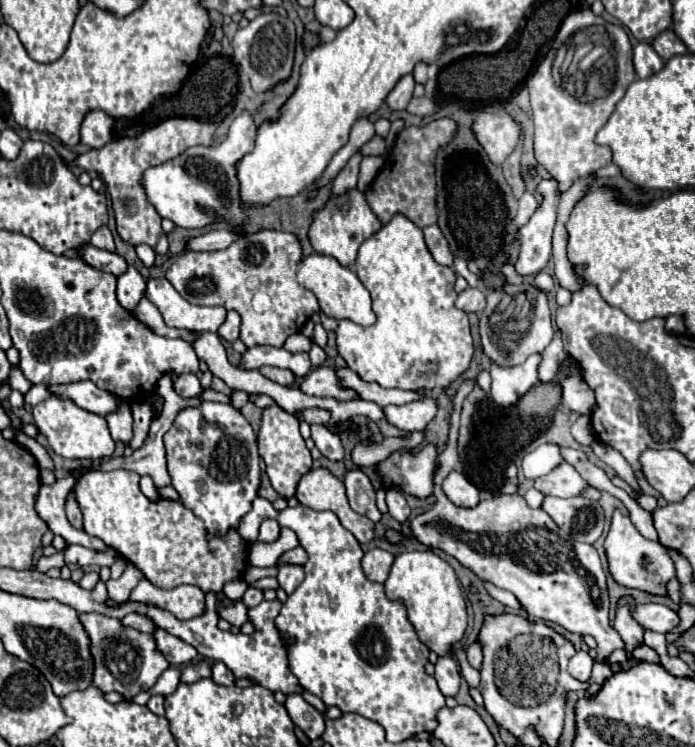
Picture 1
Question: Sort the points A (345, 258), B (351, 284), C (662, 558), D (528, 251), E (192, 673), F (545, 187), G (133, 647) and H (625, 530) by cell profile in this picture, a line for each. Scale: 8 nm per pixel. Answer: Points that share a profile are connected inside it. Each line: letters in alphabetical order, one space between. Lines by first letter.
A
B
C H
D F
E
G

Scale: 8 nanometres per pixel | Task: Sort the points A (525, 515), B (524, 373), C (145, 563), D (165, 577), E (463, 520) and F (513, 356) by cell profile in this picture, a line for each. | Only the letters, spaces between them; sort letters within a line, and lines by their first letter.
A E
B
C D
F

